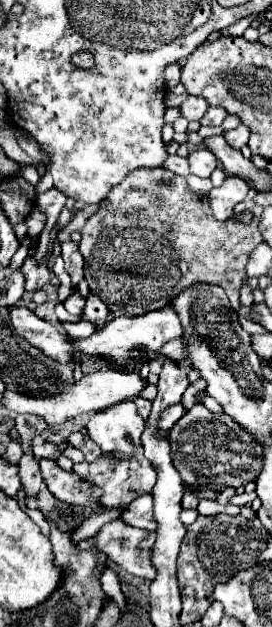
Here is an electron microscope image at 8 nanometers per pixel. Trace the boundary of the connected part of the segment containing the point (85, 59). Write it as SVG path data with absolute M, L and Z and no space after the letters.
M87 51L75 53L75 55L71 57L71 61L73 61L73 65L77 65L77 67L83 67L83 69L91 69L91 67L95 65L95 61L93 61L93 55L91 55L91 53L87 53Z

